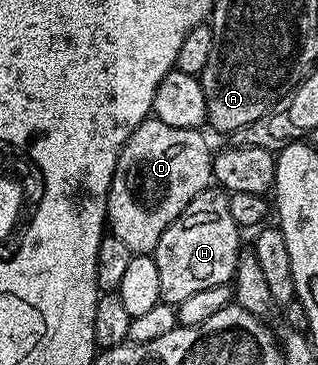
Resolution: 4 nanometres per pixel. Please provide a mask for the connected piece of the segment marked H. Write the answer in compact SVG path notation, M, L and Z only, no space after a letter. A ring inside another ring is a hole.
M207 187L203 193L190 200L182 216L177 217L160 235L160 243L156 243L152 256L156 271L160 271L160 298L165 304L177 307L184 299L188 299L188 295L196 295L196 291L204 291L204 287L227 284L233 278L240 264L240 230L232 219L232 211L228 211L229 202L229 196L221 188Z

